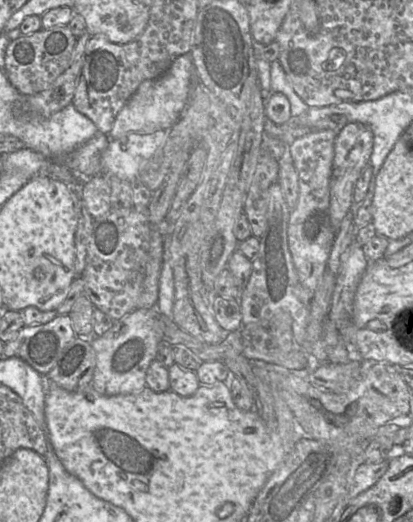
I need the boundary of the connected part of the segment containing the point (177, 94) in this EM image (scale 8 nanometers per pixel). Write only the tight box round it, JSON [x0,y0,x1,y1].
[107,54,192,139]

